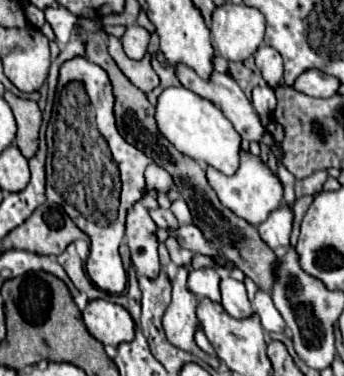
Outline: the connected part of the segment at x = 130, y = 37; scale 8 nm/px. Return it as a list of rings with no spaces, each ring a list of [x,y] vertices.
[[[131,25],[131,27],[127,27],[125,35],[121,37],[121,45],[123,45],[123,51],[131,59],[141,59],[149,45],[149,33],[139,25]]]

